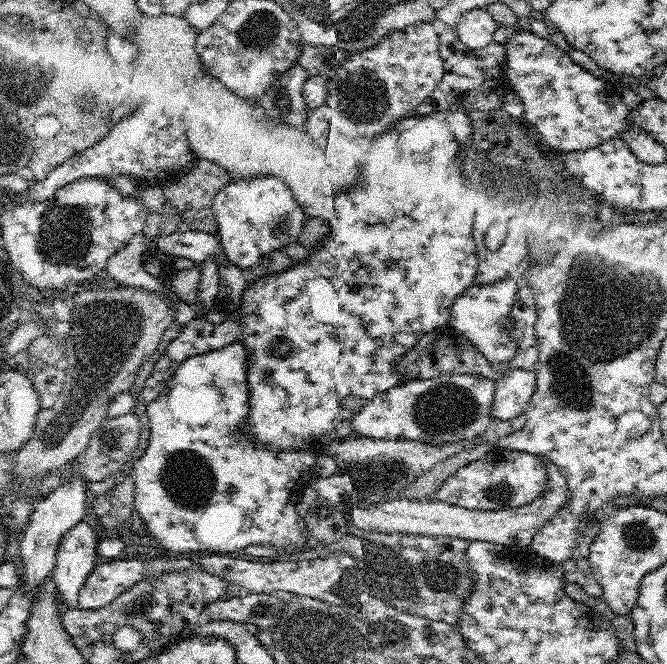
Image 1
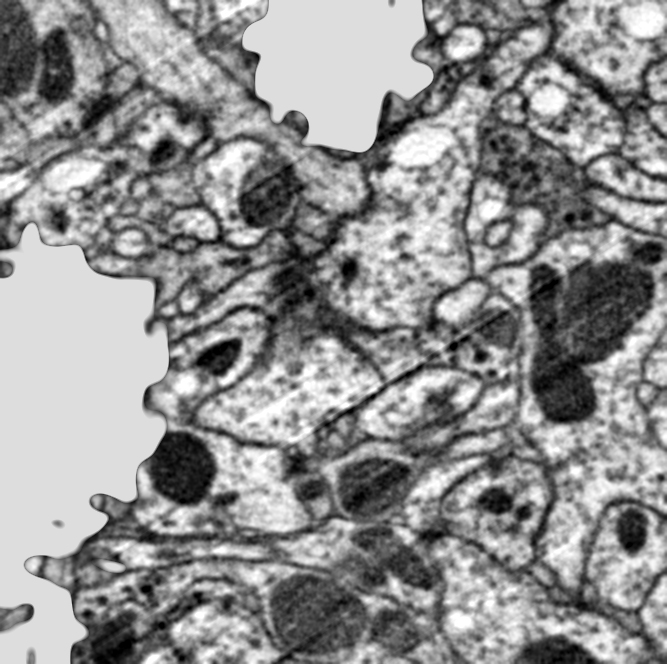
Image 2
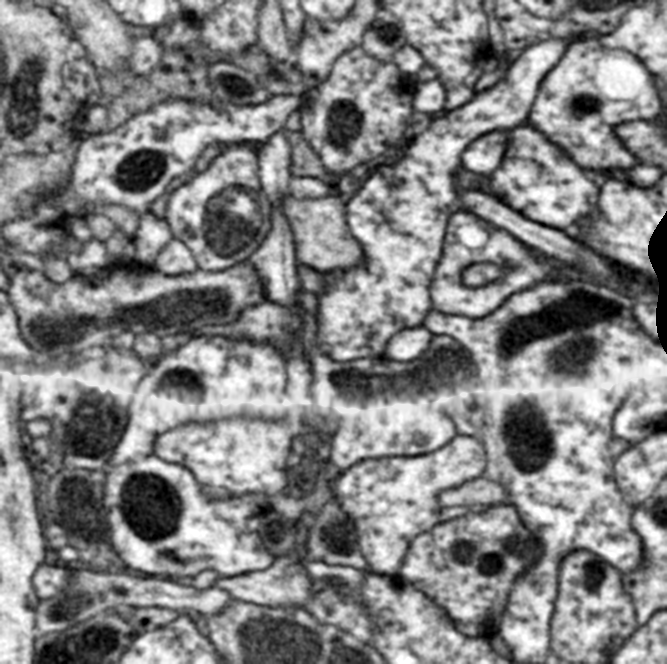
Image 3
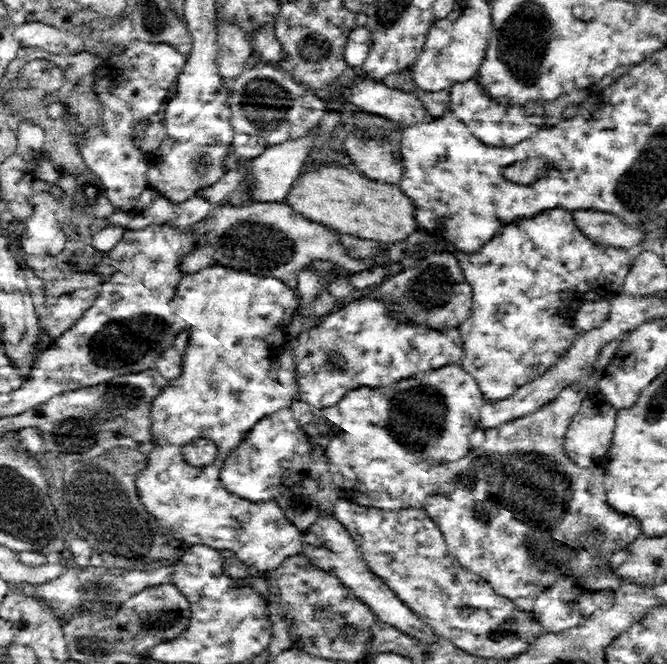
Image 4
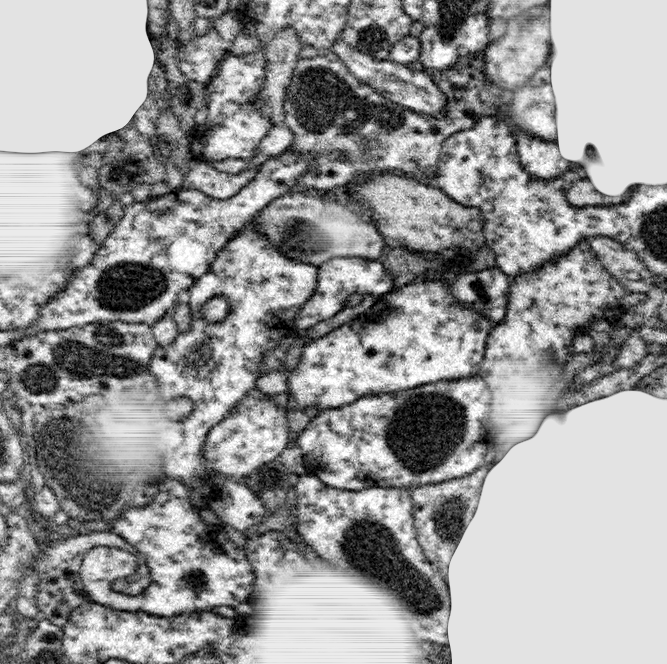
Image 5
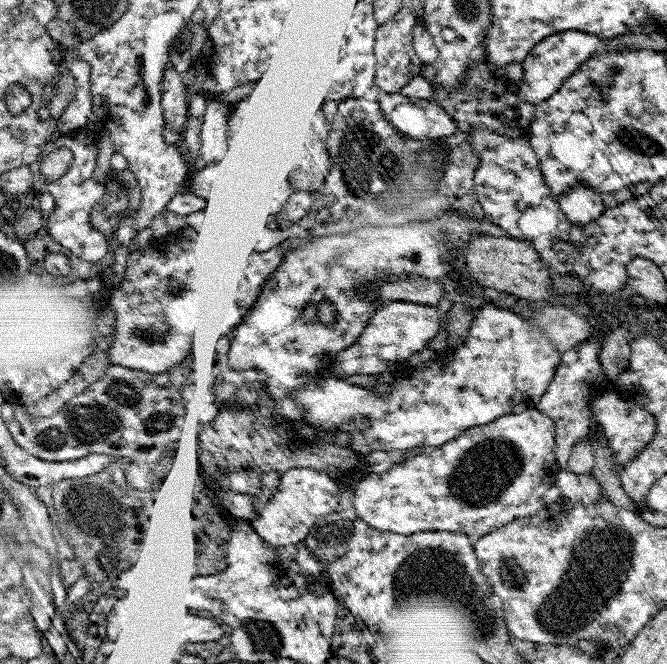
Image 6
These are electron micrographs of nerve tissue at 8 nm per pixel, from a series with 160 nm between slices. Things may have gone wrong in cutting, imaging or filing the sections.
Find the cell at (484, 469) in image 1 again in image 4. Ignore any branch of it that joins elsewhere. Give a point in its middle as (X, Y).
(518, 499)

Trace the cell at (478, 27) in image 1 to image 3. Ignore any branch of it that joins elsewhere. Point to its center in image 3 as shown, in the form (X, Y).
(430, 98)

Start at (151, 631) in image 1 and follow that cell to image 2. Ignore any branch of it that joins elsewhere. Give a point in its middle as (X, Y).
(314, 618)

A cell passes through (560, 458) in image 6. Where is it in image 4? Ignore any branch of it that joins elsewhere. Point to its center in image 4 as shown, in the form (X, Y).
(528, 283)

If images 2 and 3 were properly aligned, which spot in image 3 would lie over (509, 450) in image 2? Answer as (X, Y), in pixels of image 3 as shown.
(474, 499)

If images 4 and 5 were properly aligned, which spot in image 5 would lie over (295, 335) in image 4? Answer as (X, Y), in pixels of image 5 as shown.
(313, 326)

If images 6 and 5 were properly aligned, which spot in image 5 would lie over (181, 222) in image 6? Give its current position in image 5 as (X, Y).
(189, 179)

